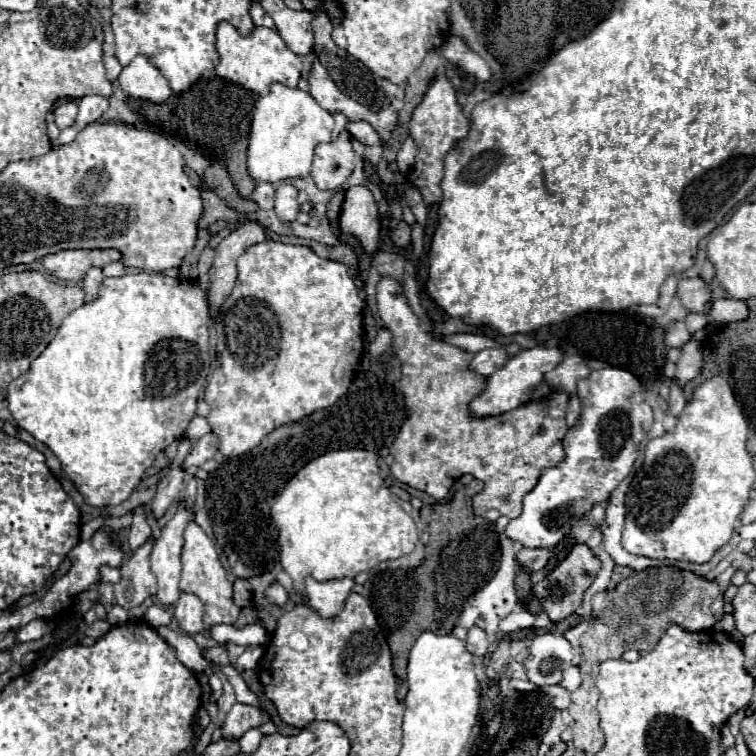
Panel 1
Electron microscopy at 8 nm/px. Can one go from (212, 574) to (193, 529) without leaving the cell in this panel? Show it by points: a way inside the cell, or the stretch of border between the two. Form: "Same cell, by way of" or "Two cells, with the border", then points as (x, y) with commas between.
Same cell, by way of (204, 559), (204, 545)

